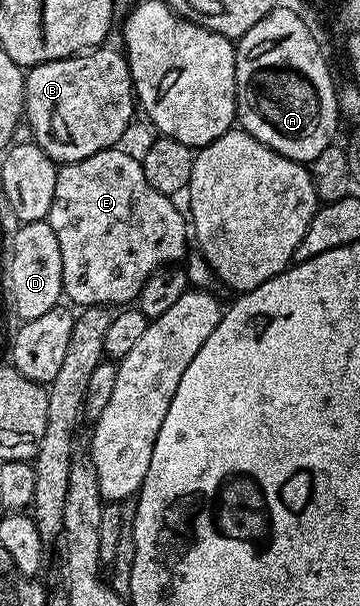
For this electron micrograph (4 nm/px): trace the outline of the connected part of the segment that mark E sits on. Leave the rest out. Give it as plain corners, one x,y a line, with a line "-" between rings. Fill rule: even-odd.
121,147
106,148
102,152
92,154
80,162
63,164
58,169
56,178
56,194
50,207
48,223
52,226
52,234
56,234
56,242
60,242
60,258
62,259
62,290
65,299
71,305
78,304
82,308
96,308
99,306
126,306
131,302
137,301
141,288
148,278
158,269
165,269
167,266
174,266
179,263
181,256
186,252
186,240
188,244
188,220
180,209
174,205
175,201
169,196
160,194
148,186
144,178
141,159
137,155
129,156
126,152
121,152

